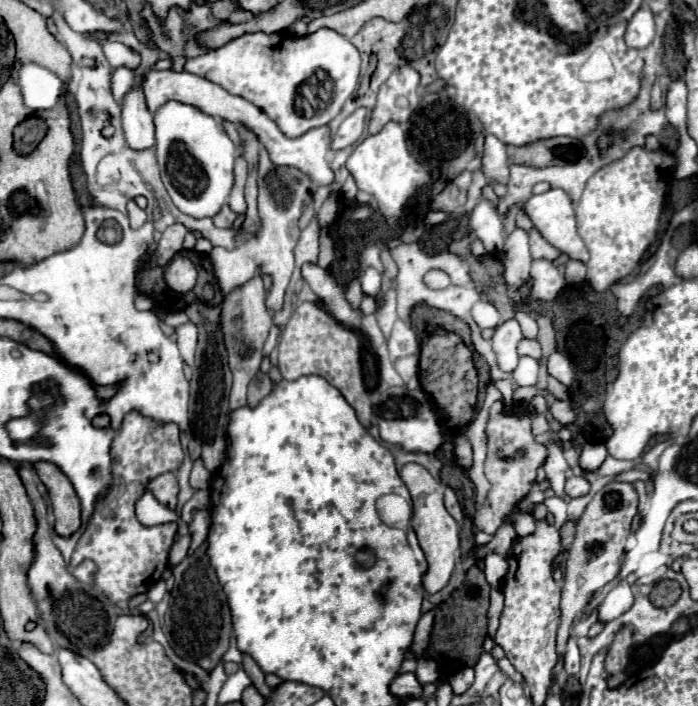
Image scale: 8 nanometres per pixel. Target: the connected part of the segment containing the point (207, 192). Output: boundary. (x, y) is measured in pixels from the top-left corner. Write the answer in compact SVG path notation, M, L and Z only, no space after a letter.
M167 102L155 112L155 140L161 180L173 204L193 218L215 216L229 198L233 162L237 158L237 146L229 140L223 126L195 106Z

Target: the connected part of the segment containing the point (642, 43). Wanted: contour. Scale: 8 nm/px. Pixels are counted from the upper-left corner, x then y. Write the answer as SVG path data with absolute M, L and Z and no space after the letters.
M641 8L629 20L629 26L625 32L625 44L629 44L629 48L641 50L641 48L647 48L653 38L655 38L653 12L649 8Z

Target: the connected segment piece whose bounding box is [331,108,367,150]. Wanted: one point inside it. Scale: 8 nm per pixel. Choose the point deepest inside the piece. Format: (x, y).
(351, 129)

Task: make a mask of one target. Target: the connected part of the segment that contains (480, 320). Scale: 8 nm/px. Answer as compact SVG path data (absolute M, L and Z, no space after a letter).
M479 300L473 310L471 310L473 320L477 322L479 328L495 328L499 324L499 312L493 304L489 304L487 300Z

